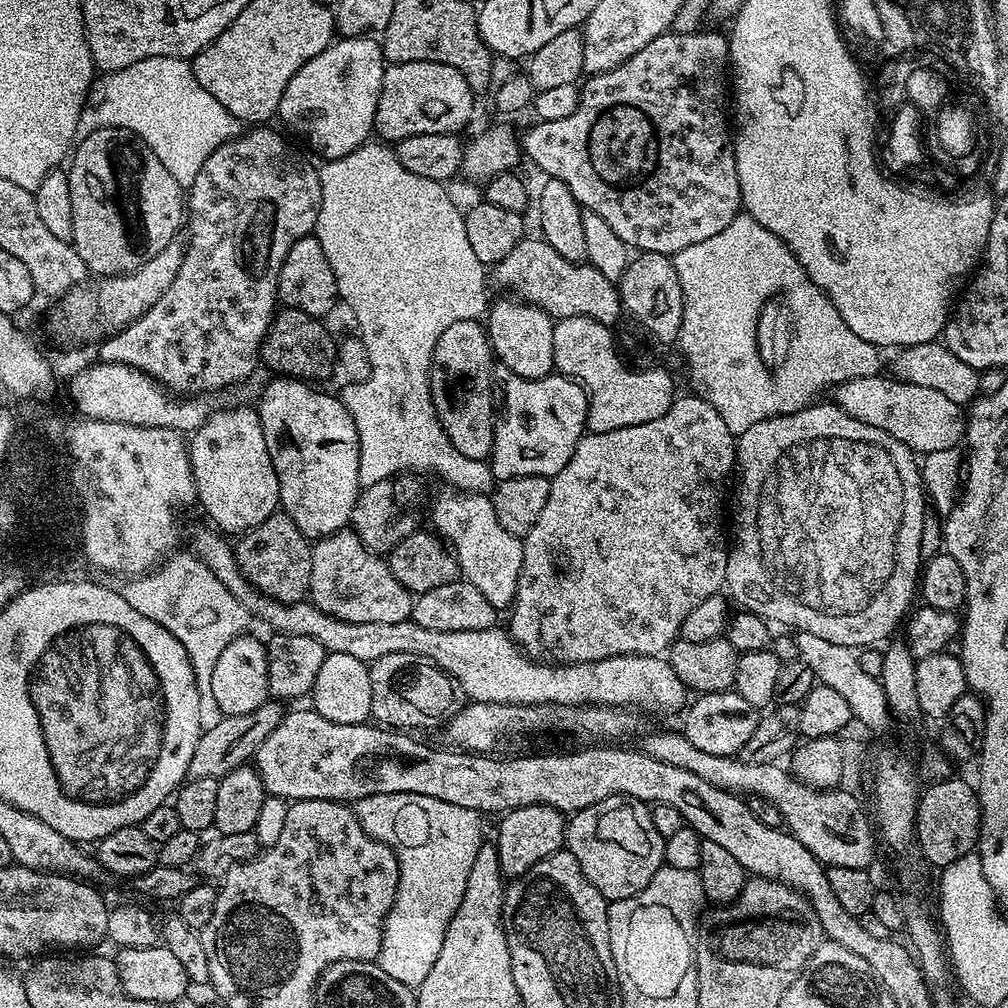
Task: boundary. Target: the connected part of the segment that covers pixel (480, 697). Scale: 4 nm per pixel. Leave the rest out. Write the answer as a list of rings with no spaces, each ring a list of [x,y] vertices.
[[[211,530],[212,532],[200,532],[192,540],[192,545],[190,545],[191,551],[197,556],[197,558],[203,562],[206,566],[210,566],[210,570],[214,570],[214,578],[218,578],[218,582],[222,582],[222,586],[226,586],[226,590],[230,590],[230,594],[234,594],[234,598],[238,602],[242,602],[242,606],[248,613],[253,617],[256,616],[260,620],[265,620],[266,623],[272,627],[271,631],[273,633],[285,632],[286,634],[306,634],[310,638],[318,638],[318,642],[322,642],[325,653],[337,652],[338,654],[351,654],[352,657],[358,658],[365,662],[371,662],[382,658],[386,654],[418,654],[419,656],[425,656],[430,658],[433,664],[439,666],[439,668],[448,673],[456,682],[456,687],[469,701],[472,702],[486,702],[487,704],[605,704],[611,708],[627,708],[631,706],[633,709],[641,710],[640,708],[645,708],[648,712],[672,712],[675,708],[683,709],[686,704],[686,699],[684,700],[684,695],[686,695],[686,689],[682,678],[678,678],[678,674],[674,674],[674,670],[668,664],[667,659],[663,655],[659,656],[611,656],[610,658],[602,658],[601,660],[588,660],[584,664],[569,664],[567,662],[537,662],[533,657],[529,656],[515,640],[512,639],[511,635],[507,631],[504,632],[500,629],[500,626],[493,626],[487,628],[486,630],[426,630],[426,626],[418,626],[418,622],[414,622],[411,618],[403,620],[402,622],[342,622],[338,618],[334,618],[330,614],[326,614],[322,610],[318,610],[316,605],[311,602],[301,602],[298,604],[283,604],[277,600],[271,600],[270,597],[264,596],[261,592],[257,592],[255,588],[252,587],[250,581],[240,573],[240,567],[236,561],[236,553],[234,551],[233,545],[231,543],[227,544],[225,537],[221,535],[219,531]]]

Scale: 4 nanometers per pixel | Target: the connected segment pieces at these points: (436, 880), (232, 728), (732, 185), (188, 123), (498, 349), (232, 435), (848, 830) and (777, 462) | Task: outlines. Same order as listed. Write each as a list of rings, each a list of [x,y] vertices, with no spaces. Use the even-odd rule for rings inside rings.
[[[405,792],[362,798],[355,801],[354,811],[366,834],[390,846],[398,858],[400,877],[396,901],[384,919],[378,963],[382,970],[386,970],[386,974],[390,974],[390,978],[398,978],[398,982],[409,986],[419,986],[426,974],[430,974],[430,966],[438,962],[438,950],[442,950],[442,938],[450,926],[450,918],[454,918],[462,902],[462,894],[466,894],[466,878],[470,878],[474,854],[478,854],[482,843],[481,813],[462,806],[450,806],[450,802],[442,802],[438,798],[426,798],[426,794]]]
[[[269,698],[258,710],[250,710],[250,714],[234,714],[233,716],[221,716],[218,726],[210,726],[201,731],[198,738],[198,747],[190,756],[188,776],[193,780],[198,778],[214,778],[230,774],[230,770],[243,768],[255,757],[258,746],[274,734],[274,726],[282,722],[286,714],[286,708],[281,701]]]
[[[669,30],[663,36],[654,38],[638,54],[634,54],[626,62],[614,66],[605,72],[597,72],[587,77],[588,81],[580,88],[580,101],[567,118],[558,118],[558,122],[542,120],[533,123],[533,128],[522,132],[522,152],[541,168],[545,177],[566,182],[570,186],[570,194],[574,194],[581,208],[589,208],[598,214],[628,245],[637,253],[657,252],[663,256],[673,257],[677,252],[686,250],[686,246],[695,246],[698,242],[706,242],[706,238],[714,238],[714,234],[722,234],[736,216],[741,215],[740,187],[738,186],[738,166],[736,165],[736,141],[730,127],[730,57],[728,55],[729,37],[720,32],[676,32]]]
[[[155,56],[154,58],[146,58],[142,62],[134,62],[134,66],[126,66],[122,70],[105,72],[93,79],[92,88],[88,91],[88,97],[82,106],[82,114],[78,118],[76,135],[83,138],[94,134],[94,130],[102,130],[103,128],[125,128],[133,132],[139,140],[144,141],[146,146],[150,146],[150,150],[160,159],[162,166],[166,166],[166,170],[170,170],[170,174],[174,174],[174,178],[178,178],[178,186],[182,186],[187,190],[191,188],[194,178],[198,178],[198,170],[202,170],[206,158],[210,158],[210,154],[215,148],[222,146],[227,140],[232,139],[233,136],[239,136],[242,131],[242,124],[241,121],[234,118],[234,114],[230,114],[230,110],[226,110],[226,106],[222,106],[222,102],[218,102],[218,98],[214,98],[214,94],[210,94],[210,90],[206,90],[206,86],[202,86],[202,82],[198,82],[191,63],[187,59],[179,60],[169,56]]]
[[[519,298],[507,299],[493,299],[486,313],[488,341],[492,344],[495,359],[522,378],[537,380],[553,375],[556,366],[553,317]]]
[[[255,407],[213,411],[208,420],[202,422],[202,426],[198,426],[196,432],[191,433],[188,440],[188,457],[199,507],[204,507],[205,514],[217,524],[213,525],[221,533],[243,534],[266,522],[266,518],[270,518],[272,513],[277,511],[280,502],[280,483],[272,465],[272,456],[268,453],[260,413]]]
[[[680,730],[656,732],[645,738],[642,748],[658,758],[658,762],[670,762],[670,766],[678,766],[682,770],[690,770],[690,774],[698,774],[698,778],[710,782],[710,786],[718,786],[744,798],[756,795],[769,800],[784,815],[784,820],[788,823],[785,824],[787,831],[796,836],[798,842],[802,842],[802,846],[806,846],[806,850],[810,850],[810,854],[817,856],[821,864],[828,868],[850,866],[850,870],[858,870],[873,867],[878,836],[865,805],[863,808],[850,793],[814,788],[803,780],[796,779],[787,767],[779,763],[748,763],[742,762],[736,756],[706,754],[706,750],[698,750],[698,746],[694,746],[694,742],[685,738]]]
[[[835,402],[824,403],[809,404],[807,408],[794,414],[759,420],[738,438],[736,464],[738,472],[744,477],[740,480],[740,493],[736,496],[736,540],[734,536],[730,544],[724,583],[727,595],[733,601],[736,599],[741,609],[758,614],[769,622],[777,620],[788,627],[785,629],[809,632],[839,646],[861,650],[879,645],[879,640],[887,641],[893,635],[891,632],[899,624],[901,627],[902,621],[909,615],[913,607],[912,599],[917,599],[918,581],[922,571],[920,547],[922,522],[926,515],[926,493],[924,482],[920,479],[920,464],[914,454],[900,454],[896,462],[892,450],[886,452],[882,446],[876,446],[876,442],[868,442],[868,446],[864,446],[852,444],[852,440],[840,440],[840,415],[844,411]]]

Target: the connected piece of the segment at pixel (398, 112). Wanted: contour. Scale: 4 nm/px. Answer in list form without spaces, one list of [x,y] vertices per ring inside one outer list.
[[[425,60],[388,64],[378,96],[375,135],[384,142],[399,142],[414,134],[459,133],[459,128],[472,116],[472,99],[471,86],[454,66]]]

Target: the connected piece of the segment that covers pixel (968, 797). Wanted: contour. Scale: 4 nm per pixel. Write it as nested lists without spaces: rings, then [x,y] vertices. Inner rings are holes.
[[[948,778],[937,779],[940,780],[937,782],[937,784],[932,784],[929,786],[929,788],[925,787],[920,794],[920,803],[916,805],[916,838],[920,845],[920,854],[921,857],[923,857],[923,859],[927,861],[929,865],[931,865],[931,867],[933,864],[933,866],[936,867],[936,870],[942,870],[946,866],[950,866],[950,862],[958,862],[958,858],[962,858],[966,854],[973,852],[977,847],[978,841],[980,839],[980,797],[978,795],[977,789],[973,787],[973,785],[971,788],[971,786],[968,785],[964,780],[944,779]]]

